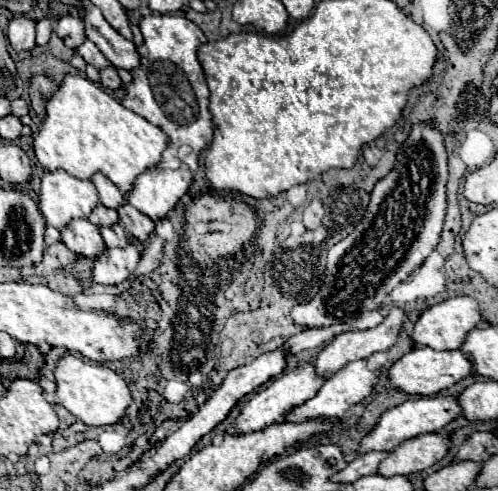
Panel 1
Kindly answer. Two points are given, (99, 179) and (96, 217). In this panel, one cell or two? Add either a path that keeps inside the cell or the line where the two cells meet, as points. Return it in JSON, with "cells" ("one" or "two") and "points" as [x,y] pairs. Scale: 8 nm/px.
{"cells":"two","points":[[99,203],[102,203],[104,206],[107,206],[108,208],[113,208],[114,210],[117,210]]}

